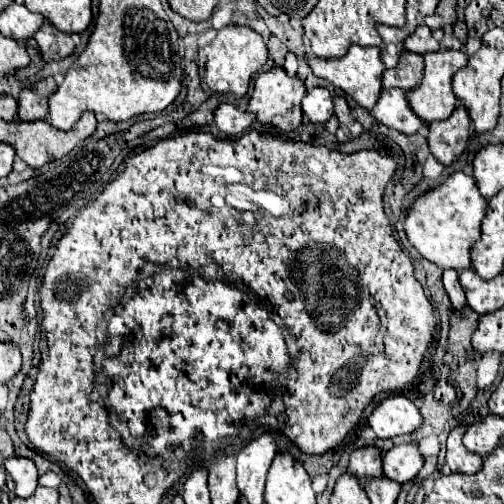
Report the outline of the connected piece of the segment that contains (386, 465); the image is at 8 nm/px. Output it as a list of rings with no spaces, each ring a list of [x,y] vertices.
[[[401,444],[393,446],[385,456],[383,456],[383,474],[397,482],[397,484],[407,484],[413,480],[423,466],[423,456],[417,450],[417,444]]]

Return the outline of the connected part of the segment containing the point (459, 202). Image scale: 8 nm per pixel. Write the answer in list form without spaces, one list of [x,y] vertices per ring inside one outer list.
[[[455,172],[443,184],[439,184],[413,204],[405,220],[405,232],[409,242],[425,260],[443,270],[451,268],[463,272],[471,268],[471,248],[479,242],[481,220],[485,218],[485,212],[487,200],[483,200],[483,196],[479,194],[473,176]]]

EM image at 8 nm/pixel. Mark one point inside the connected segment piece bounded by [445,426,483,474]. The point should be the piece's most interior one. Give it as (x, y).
(459, 459)

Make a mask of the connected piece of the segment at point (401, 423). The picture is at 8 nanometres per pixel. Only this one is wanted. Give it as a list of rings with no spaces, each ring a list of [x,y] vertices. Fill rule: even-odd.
[[[389,396],[379,402],[367,422],[379,438],[387,440],[415,432],[423,424],[423,416],[407,396]]]

